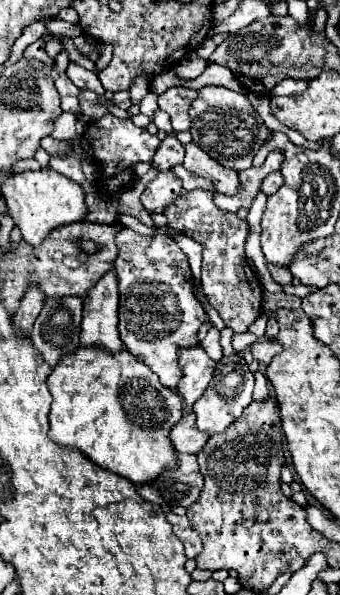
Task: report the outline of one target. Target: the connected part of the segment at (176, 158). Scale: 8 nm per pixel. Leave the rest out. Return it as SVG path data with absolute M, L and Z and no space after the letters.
M168 134L164 138L164 142L158 146L154 158L152 158L152 166L158 168L160 172L170 170L176 164L182 164L182 148L184 144L176 138L176 134Z

